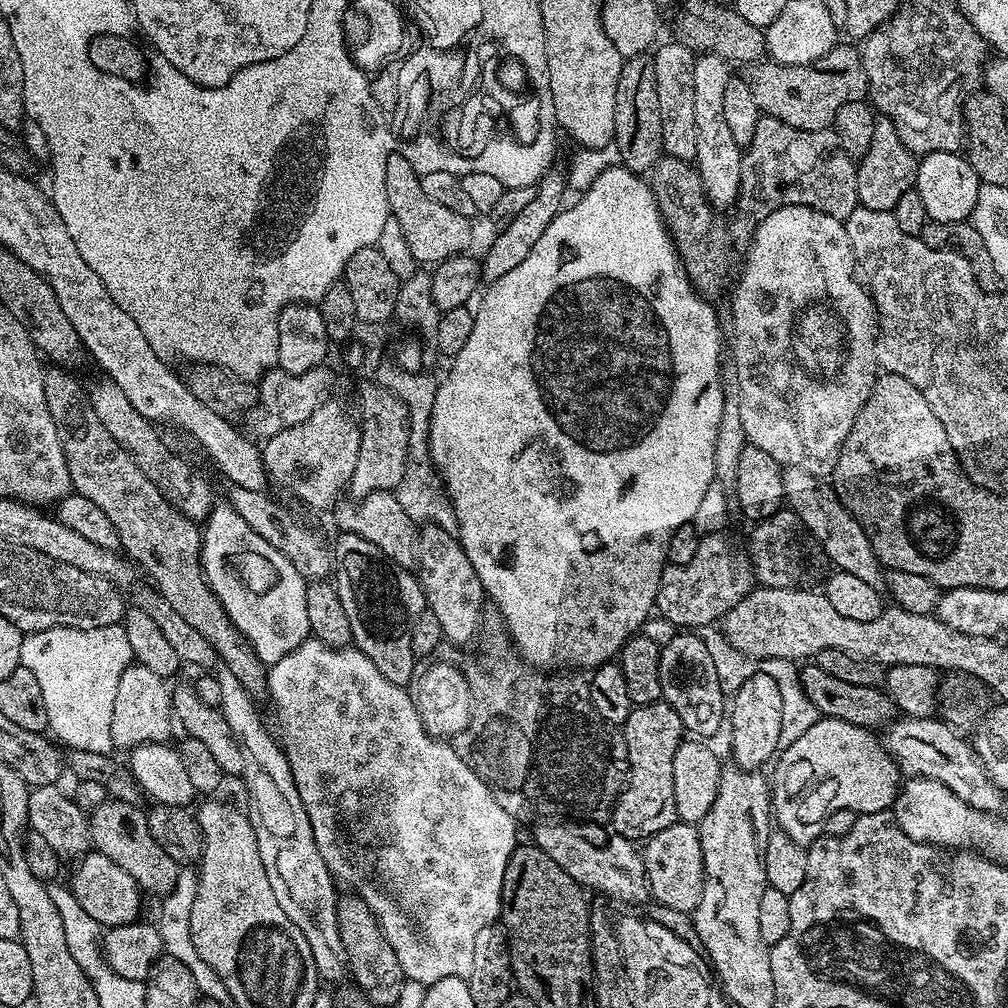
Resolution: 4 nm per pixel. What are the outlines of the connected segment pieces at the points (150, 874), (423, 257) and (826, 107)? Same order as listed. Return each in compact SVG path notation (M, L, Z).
M111 798L95 806L97 808L92 814L90 812L90 840L100 855L122 866L122 870L126 870L126 874L130 874L145 893L165 894L171 891L175 886L178 865L158 842L154 842L148 829L147 815L137 806Z
M388 154L385 158L386 170L386 202L390 216L398 220L402 226L402 234L406 245L410 248L417 265L435 266L441 260L451 256L459 256L472 240L472 228L469 217L454 214L454 210L446 210L434 202L422 191L420 173L410 166L410 162L399 154Z
M837 43L835 47L822 54L811 64L782 65L773 62L757 62L743 65L742 75L746 86L750 86L750 94L754 94L754 102L758 102L761 113L773 116L786 126L794 126L798 130L823 132L833 127L838 110L851 100L862 100L868 96L868 79L864 73L864 64L860 61L860 52L848 44Z

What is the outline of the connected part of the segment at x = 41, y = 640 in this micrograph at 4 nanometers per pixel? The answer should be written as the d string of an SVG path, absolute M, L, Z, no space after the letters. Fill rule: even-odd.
M120 624L82 630L81 628L48 628L45 632L33 632L23 637L20 645L20 663L31 672L40 672L38 684L44 684L42 696L48 696L45 704L92 704L92 700L114 700L114 690L122 674L133 663L130 642Z

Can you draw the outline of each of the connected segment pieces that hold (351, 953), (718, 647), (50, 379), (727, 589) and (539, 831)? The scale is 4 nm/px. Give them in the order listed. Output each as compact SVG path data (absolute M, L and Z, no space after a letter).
M341 895L336 902L338 934L344 947L347 971L356 987L368 995L373 1005L389 1006L399 996L401 983L405 979L403 968L390 942L384 937L380 922L372 913L370 906L360 895L348 895L351 896Z
M709 627L706 632L705 640L710 650L710 658L714 661L714 668L718 672L721 687L725 693L735 693L754 673L761 670L766 674L774 676L780 684L780 693L782 694L782 730L780 731L780 748L785 749L802 738L802 734L810 726L814 726L817 720L821 718L819 709L814 702L804 693L804 687L800 685L799 667L793 659L783 659L781 656L765 657L759 665L753 657L746 657L740 654L736 648L728 643L728 639L717 627Z
M59 366L44 368L46 406L50 410L50 418L66 458L71 491L82 498L90 498L94 506L106 513L106 518L110 518L110 526L118 530L123 555L141 569L149 568L156 575L156 591L180 618L208 639L219 663L238 678L248 693L263 693L266 688L264 661L258 659L244 635L234 627L232 619L220 605L219 598L204 579L200 566L201 529L193 521L183 518L176 518L173 524L163 524L148 509L148 500L144 497L146 477L109 428L102 426L98 414L94 414L92 405L88 403L86 388L72 375L71 371Z
M724 534L705 535L690 562L668 564L660 575L655 611L677 629L700 630L700 627L715 625L741 599L736 556L726 537Z
M560 822L564 824L540 824L536 828L535 847L542 849L570 878L574 878L585 889L601 888L606 895L616 895L628 904L640 904L649 899L650 885L648 872L644 869L644 857L637 845L624 836L609 835L605 844L595 844L584 833L585 825L580 822Z

